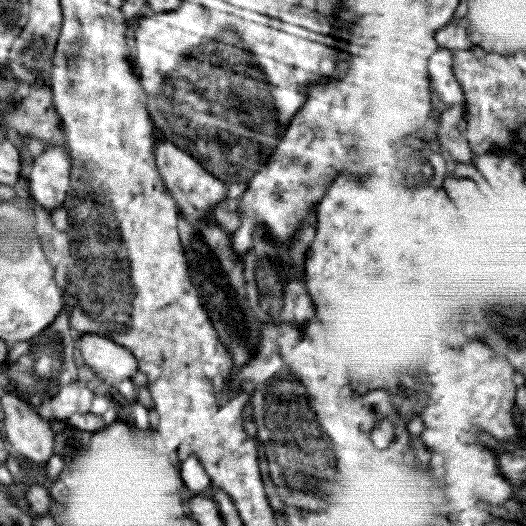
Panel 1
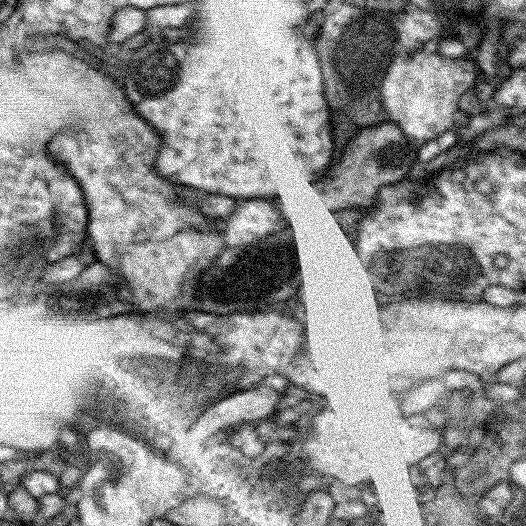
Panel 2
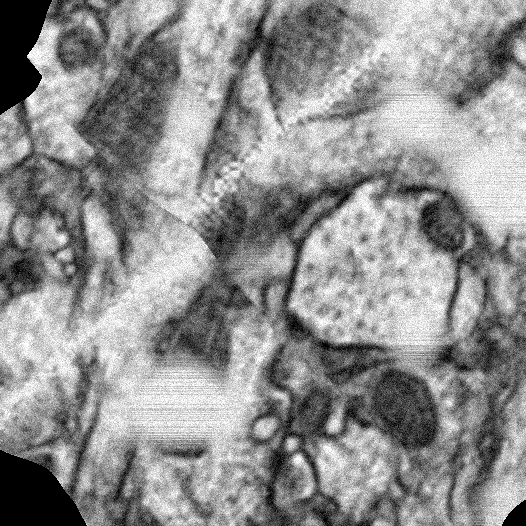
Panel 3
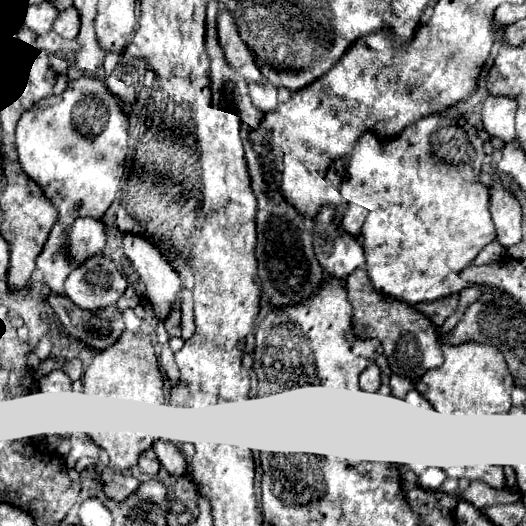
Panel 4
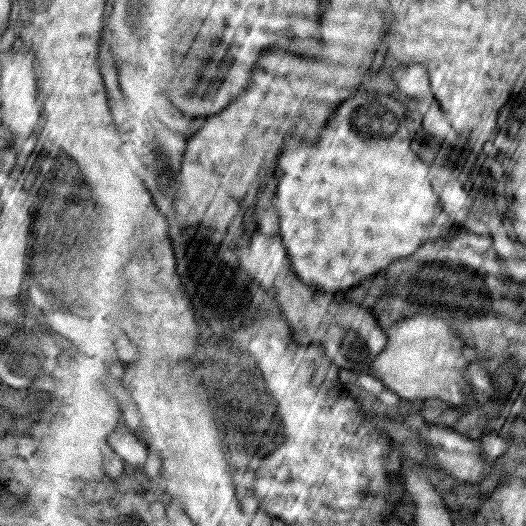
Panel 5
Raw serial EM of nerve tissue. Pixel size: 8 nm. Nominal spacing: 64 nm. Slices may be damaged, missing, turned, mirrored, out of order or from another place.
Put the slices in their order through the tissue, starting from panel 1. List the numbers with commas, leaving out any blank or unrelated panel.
1, 3, 4, 5, 2

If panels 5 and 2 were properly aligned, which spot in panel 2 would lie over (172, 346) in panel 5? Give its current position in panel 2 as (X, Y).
(282, 344)

